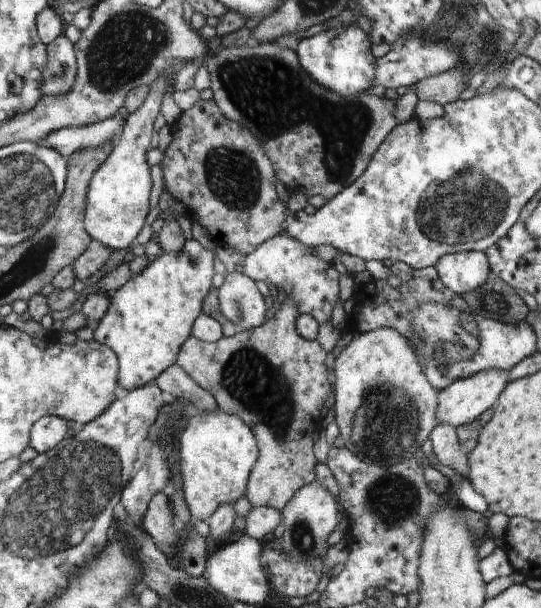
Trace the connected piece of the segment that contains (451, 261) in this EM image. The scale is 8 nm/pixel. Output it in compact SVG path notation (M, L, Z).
M479 250L447 254L434 268L453 295L472 292L490 277L488 257Z

